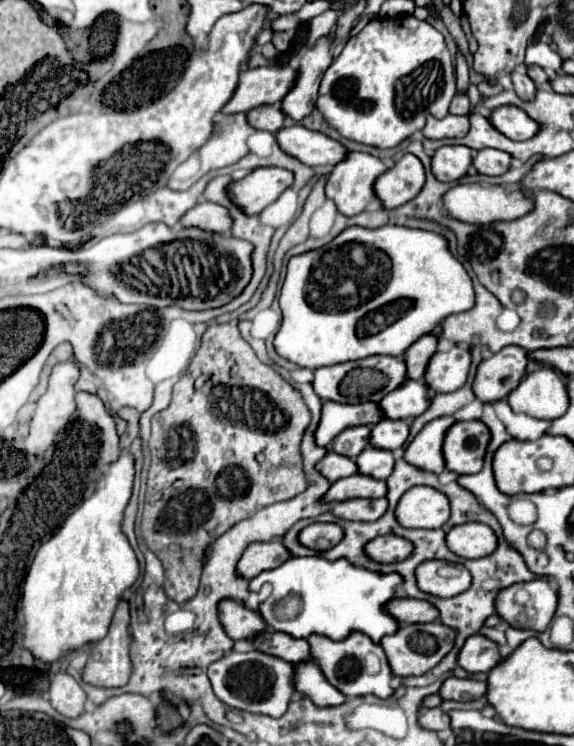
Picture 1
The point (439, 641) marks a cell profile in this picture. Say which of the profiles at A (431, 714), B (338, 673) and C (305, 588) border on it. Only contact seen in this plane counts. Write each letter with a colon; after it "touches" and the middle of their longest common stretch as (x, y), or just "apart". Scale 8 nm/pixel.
A: apart
B: touches (387, 658)
C: touches (390, 634)

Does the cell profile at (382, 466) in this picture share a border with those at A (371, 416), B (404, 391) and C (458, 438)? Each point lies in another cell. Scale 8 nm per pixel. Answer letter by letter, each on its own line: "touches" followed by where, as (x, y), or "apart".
A: apart
B: apart
C: apart

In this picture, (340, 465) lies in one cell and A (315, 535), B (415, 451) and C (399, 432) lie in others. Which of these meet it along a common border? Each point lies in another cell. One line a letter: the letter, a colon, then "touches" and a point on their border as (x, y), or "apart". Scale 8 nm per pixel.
A: apart
B: apart
C: apart

